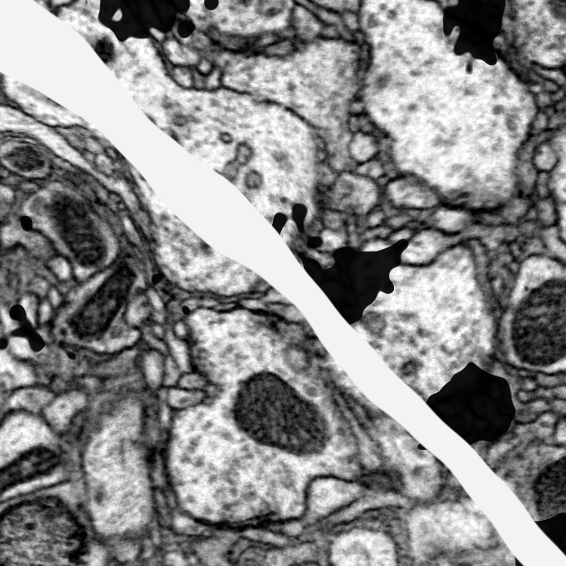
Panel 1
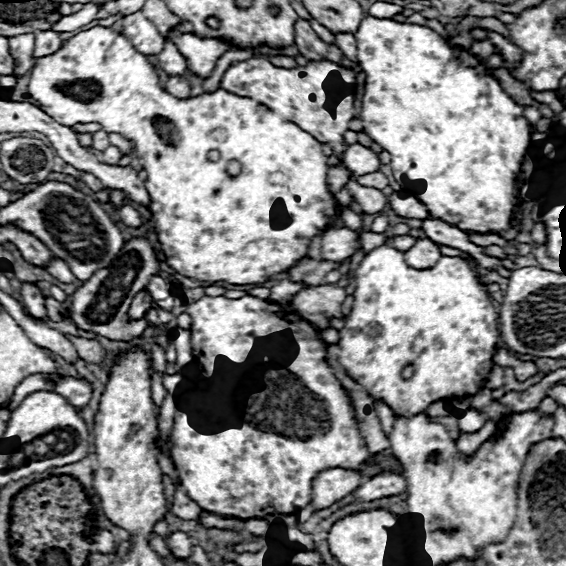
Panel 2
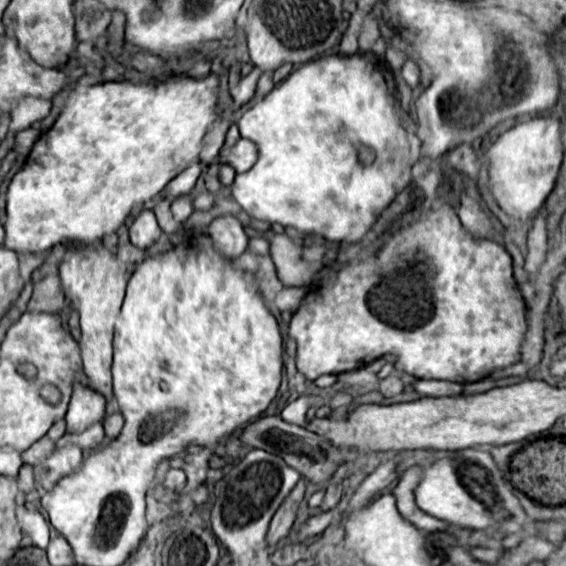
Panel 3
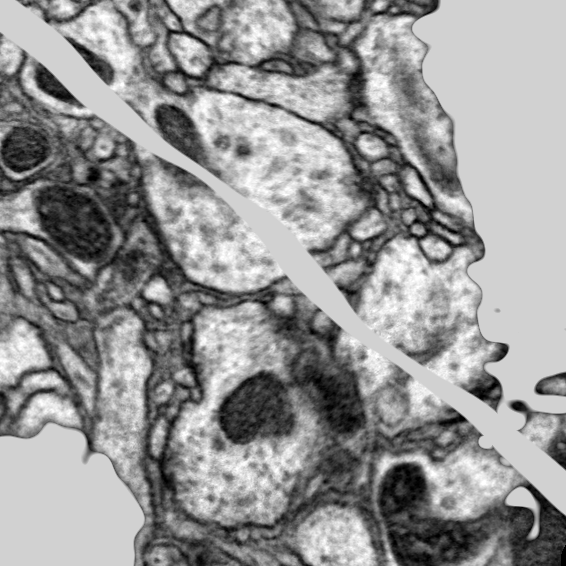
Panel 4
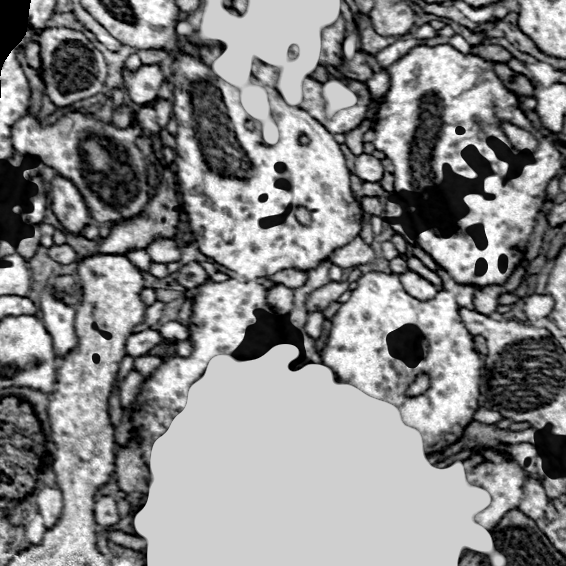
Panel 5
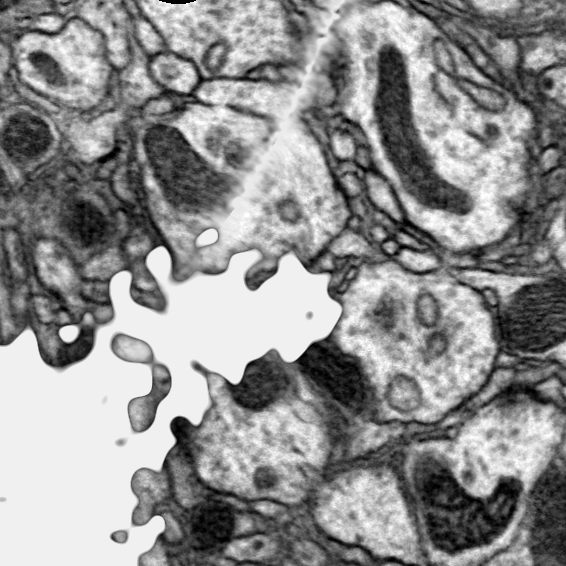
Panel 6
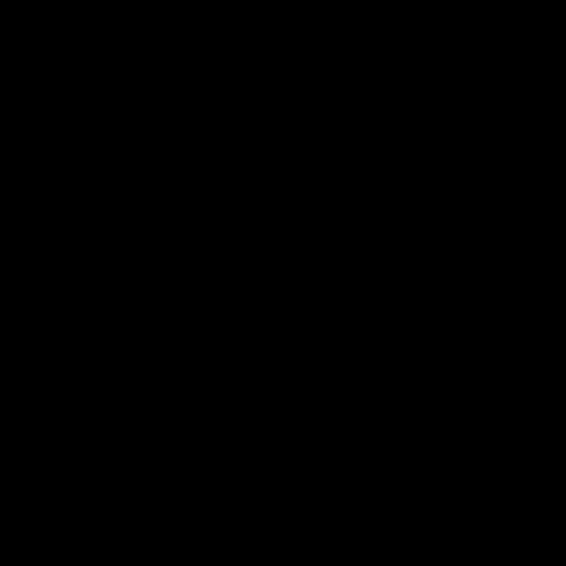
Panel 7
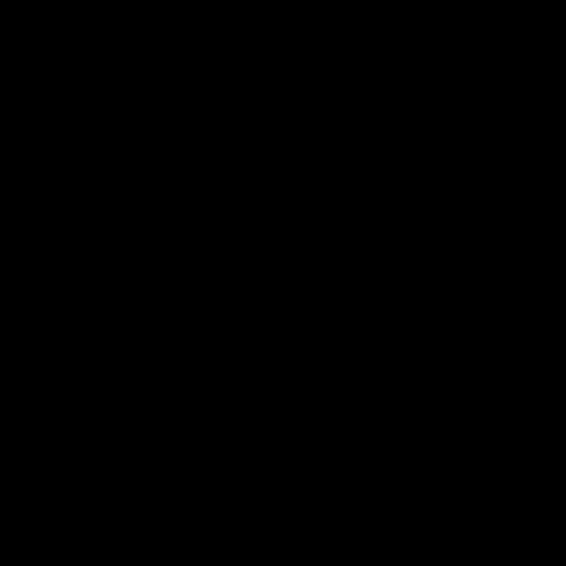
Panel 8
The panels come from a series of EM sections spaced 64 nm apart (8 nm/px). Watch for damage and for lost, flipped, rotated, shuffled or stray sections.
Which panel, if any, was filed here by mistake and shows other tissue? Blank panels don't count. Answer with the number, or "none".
none

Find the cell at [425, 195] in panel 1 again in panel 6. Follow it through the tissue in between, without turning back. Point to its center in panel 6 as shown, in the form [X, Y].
[380, 193]

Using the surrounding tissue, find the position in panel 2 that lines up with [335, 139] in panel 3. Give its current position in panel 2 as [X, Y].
[428, 340]

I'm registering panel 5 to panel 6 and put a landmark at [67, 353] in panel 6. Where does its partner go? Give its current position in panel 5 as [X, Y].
[55, 283]

